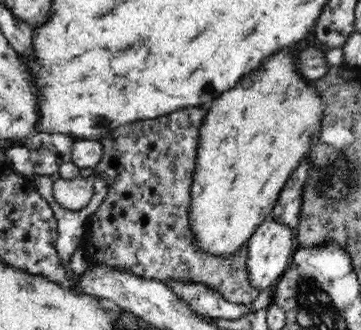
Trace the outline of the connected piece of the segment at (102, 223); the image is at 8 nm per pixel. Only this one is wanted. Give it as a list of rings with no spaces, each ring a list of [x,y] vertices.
[[[201,107],[185,108],[178,112],[155,119],[128,123],[112,129],[106,138],[100,140],[104,155],[93,169],[93,176],[110,177],[111,184],[98,209],[88,217],[81,243],[85,245],[89,266],[110,266],[124,268],[132,274],[150,280],[166,283],[168,280],[180,282],[200,282],[218,291],[230,303],[250,305],[260,291],[251,286],[247,272],[247,243],[232,257],[219,257],[197,247],[196,236],[192,234],[189,222],[191,185],[196,171],[196,148],[200,141],[200,127],[206,119],[206,111]]]

